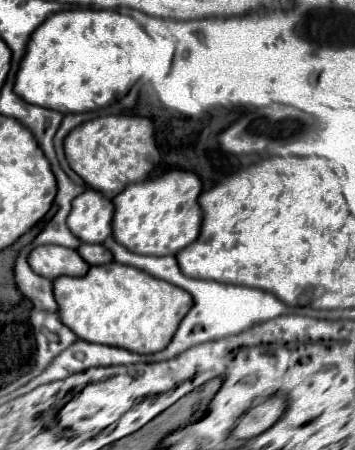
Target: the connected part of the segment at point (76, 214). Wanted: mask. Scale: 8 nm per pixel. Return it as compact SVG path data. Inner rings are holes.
M89 188L73 200L69 228L81 242L101 244L107 236L111 236L111 216L111 200Z

